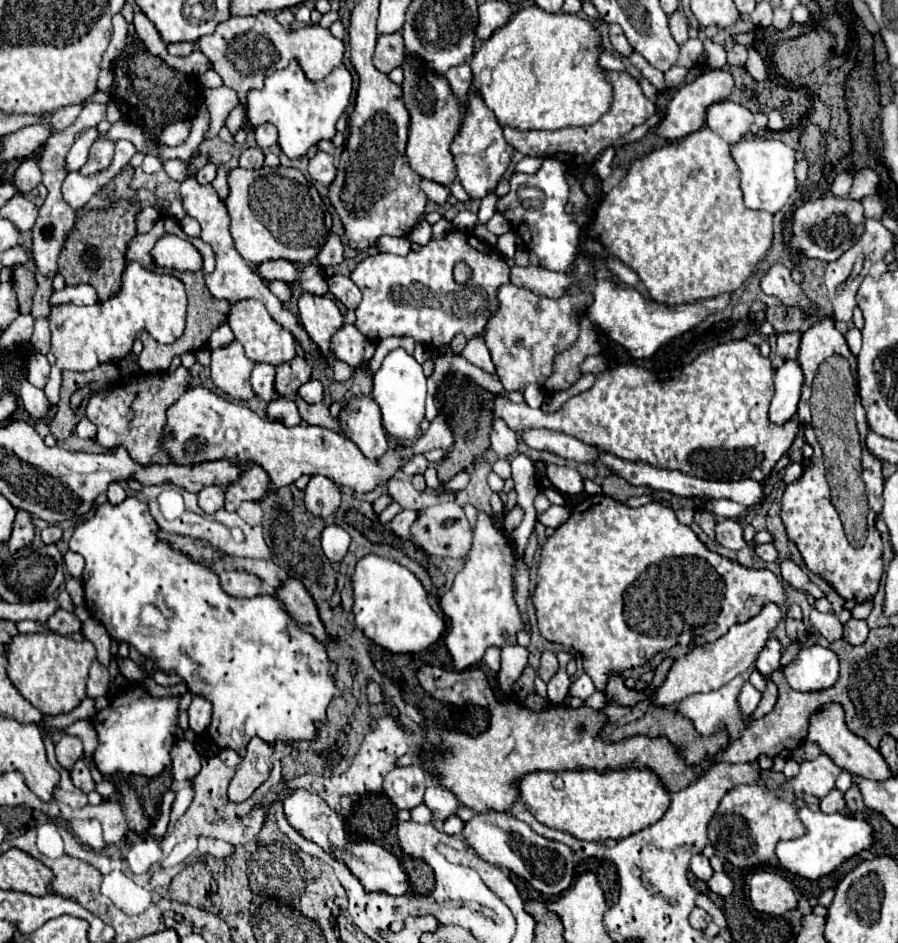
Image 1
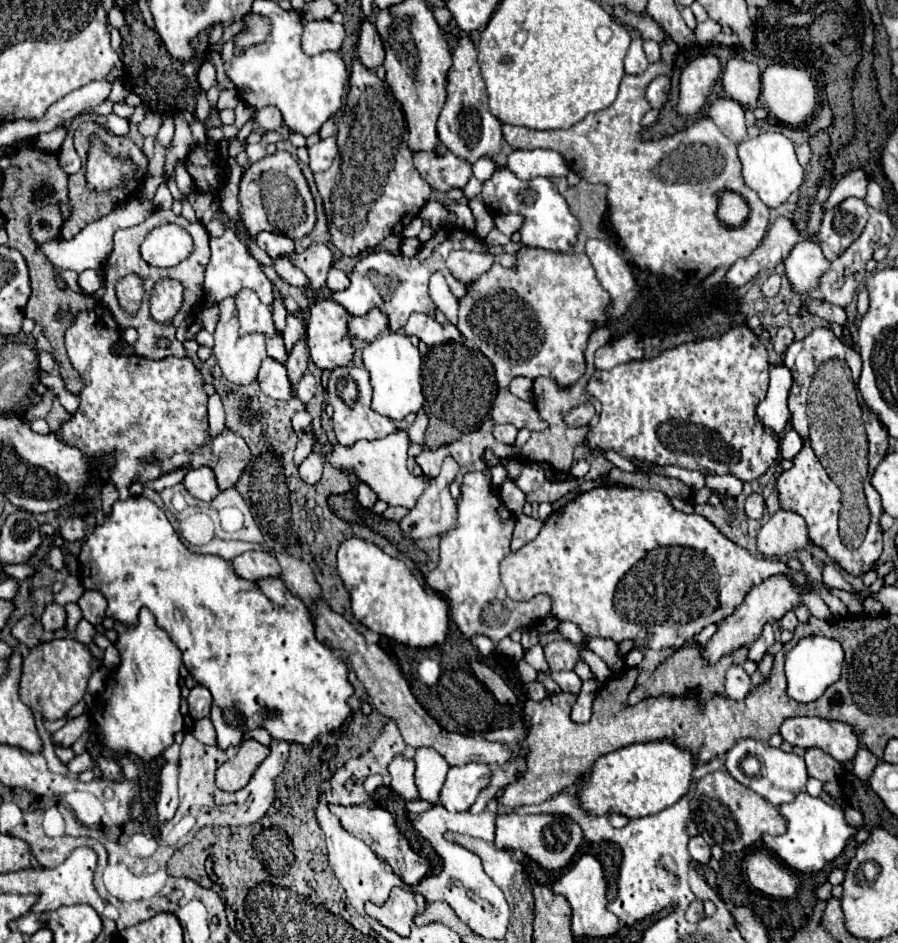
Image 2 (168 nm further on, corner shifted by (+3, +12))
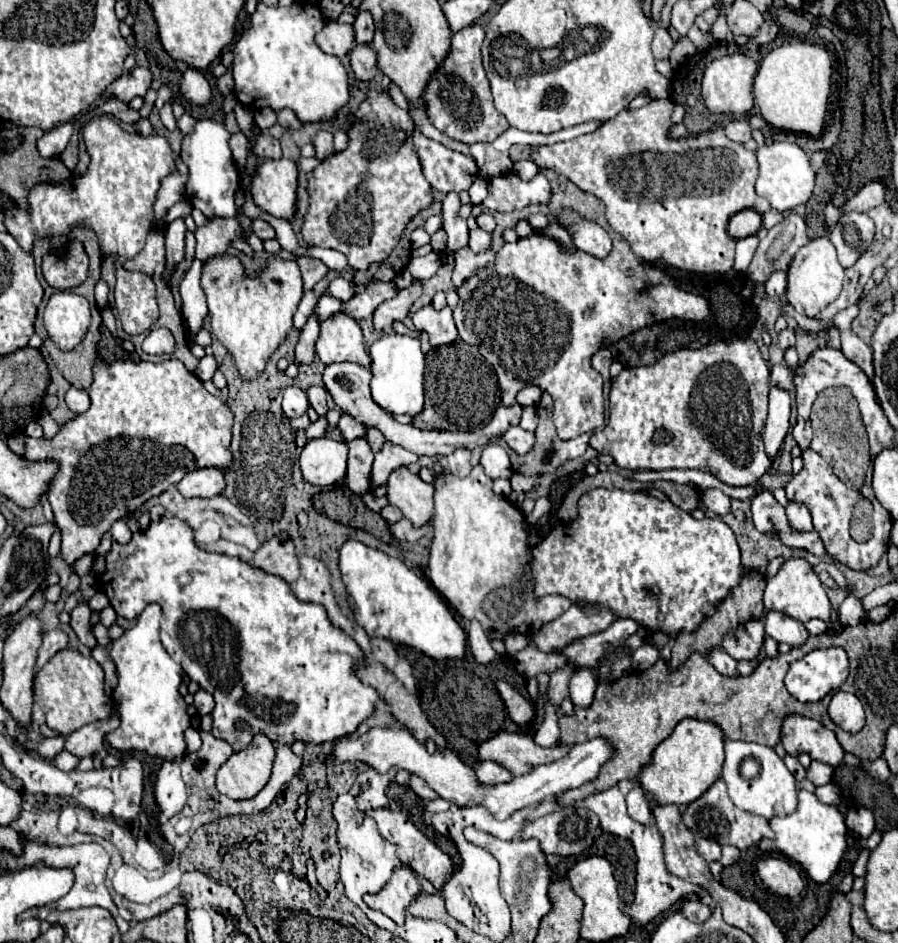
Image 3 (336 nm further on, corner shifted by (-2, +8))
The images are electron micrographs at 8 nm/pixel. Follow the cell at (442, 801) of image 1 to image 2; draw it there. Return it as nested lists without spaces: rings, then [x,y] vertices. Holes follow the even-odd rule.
[[[470,762],[460,768],[450,768],[440,792],[446,810],[450,812],[468,810],[474,804],[476,796],[488,786],[490,776],[492,768],[480,762]]]

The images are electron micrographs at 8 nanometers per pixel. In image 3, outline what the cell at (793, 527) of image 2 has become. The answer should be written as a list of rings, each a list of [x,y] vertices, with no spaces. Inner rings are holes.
[[[789,502],[789,506],[787,506],[785,510],[787,510],[789,526],[791,526],[795,532],[811,532],[811,530],[813,530],[811,514],[809,514],[809,510],[807,510],[803,504]]]

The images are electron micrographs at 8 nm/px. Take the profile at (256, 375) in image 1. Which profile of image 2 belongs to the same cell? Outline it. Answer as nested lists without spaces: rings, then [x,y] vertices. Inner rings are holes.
[[[266,358],[260,366],[258,372],[258,384],[262,392],[274,400],[290,400],[294,398],[292,394],[292,384],[286,374],[286,366],[278,364],[272,358]]]

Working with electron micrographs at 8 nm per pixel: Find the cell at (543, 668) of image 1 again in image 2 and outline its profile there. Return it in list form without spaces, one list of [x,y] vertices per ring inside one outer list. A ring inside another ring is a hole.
[[[554,640],[544,646],[544,656],[550,666],[550,672],[574,670],[576,662],[580,662],[580,650],[570,640]]]

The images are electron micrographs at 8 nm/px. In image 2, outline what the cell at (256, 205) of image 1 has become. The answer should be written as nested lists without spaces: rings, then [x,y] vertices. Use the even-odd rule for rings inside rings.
[[[274,152],[272,156],[264,156],[262,160],[254,162],[240,182],[238,198],[242,204],[242,220],[244,220],[246,228],[252,232],[252,236],[256,236],[262,230],[270,230],[270,232],[284,234],[294,240],[294,238],[306,236],[314,228],[314,222],[316,222],[314,198],[312,198],[310,188],[300,172],[298,162],[288,152]],[[278,174],[284,174],[288,178],[286,180],[288,184],[278,186],[280,180],[276,180],[272,186],[270,178],[278,176]]]

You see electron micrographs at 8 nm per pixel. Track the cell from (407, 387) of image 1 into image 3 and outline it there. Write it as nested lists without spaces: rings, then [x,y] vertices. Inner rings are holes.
[[[401,334],[381,336],[371,348],[371,396],[375,404],[379,404],[389,414],[419,414],[423,410],[423,372],[425,372],[425,356],[421,352],[421,344],[415,338]]]

